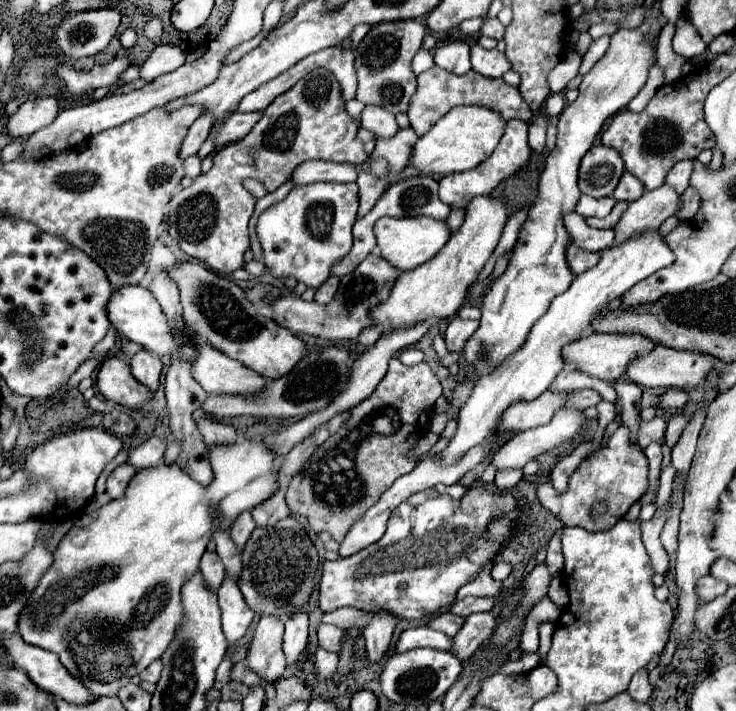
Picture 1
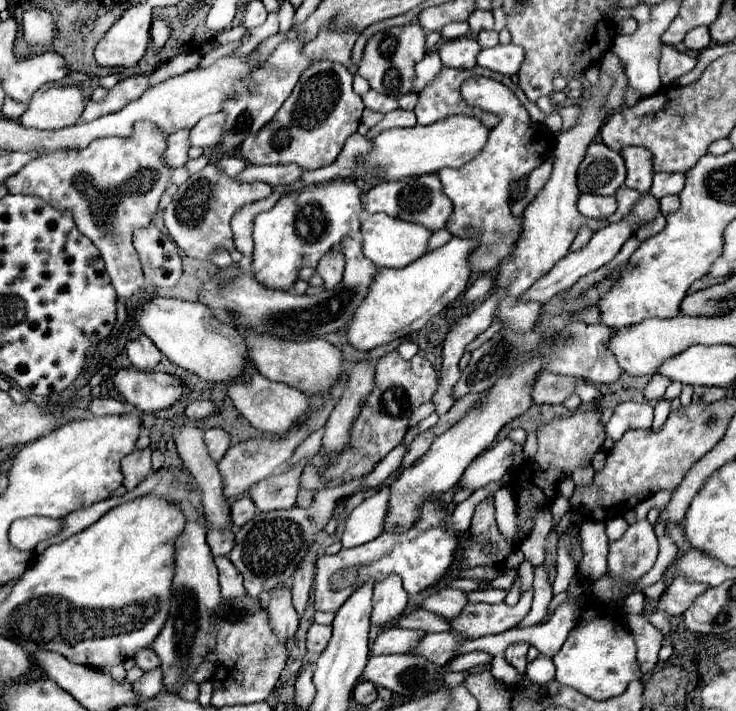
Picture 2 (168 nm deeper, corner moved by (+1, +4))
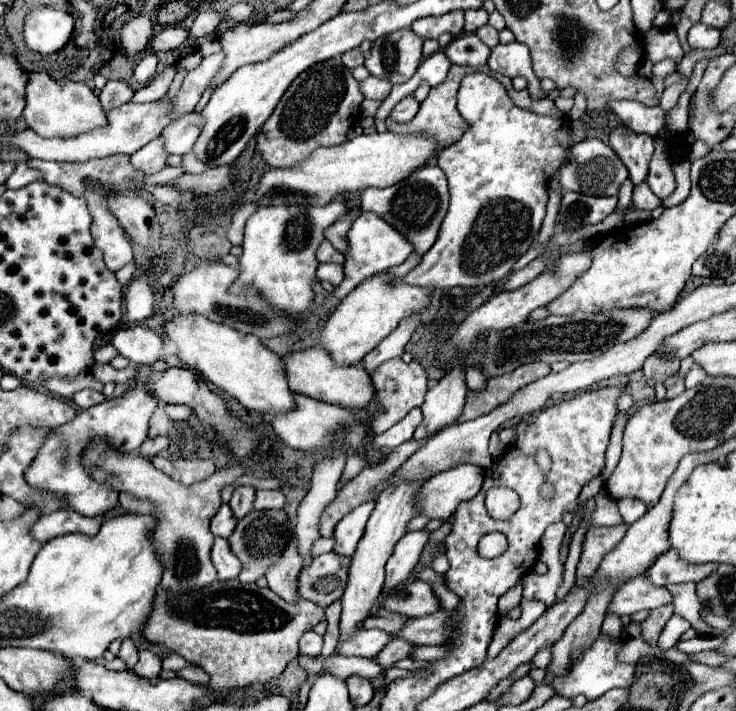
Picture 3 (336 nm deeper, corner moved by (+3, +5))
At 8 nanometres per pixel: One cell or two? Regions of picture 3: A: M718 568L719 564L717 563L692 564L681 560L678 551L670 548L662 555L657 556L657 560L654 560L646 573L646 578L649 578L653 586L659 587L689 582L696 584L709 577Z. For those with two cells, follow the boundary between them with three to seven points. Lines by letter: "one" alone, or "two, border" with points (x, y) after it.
A: one

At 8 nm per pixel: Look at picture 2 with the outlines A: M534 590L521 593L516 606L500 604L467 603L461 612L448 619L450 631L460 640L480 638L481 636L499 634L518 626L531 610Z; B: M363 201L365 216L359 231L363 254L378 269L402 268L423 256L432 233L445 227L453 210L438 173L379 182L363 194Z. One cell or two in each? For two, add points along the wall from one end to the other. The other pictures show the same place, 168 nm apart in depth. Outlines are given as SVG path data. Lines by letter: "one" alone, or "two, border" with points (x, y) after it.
A: one
B: two, border (365, 214), (386, 213), (408, 222), (418, 223), (432, 232)

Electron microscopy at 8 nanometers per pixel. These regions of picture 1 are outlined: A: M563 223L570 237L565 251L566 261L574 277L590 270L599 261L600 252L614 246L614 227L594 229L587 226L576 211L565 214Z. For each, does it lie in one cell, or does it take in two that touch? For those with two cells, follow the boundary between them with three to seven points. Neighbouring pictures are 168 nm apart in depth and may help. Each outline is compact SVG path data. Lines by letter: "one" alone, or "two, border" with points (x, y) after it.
A: two, border (570, 239), (580, 247), (595, 251), (598, 254)

